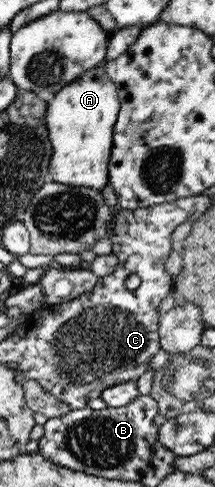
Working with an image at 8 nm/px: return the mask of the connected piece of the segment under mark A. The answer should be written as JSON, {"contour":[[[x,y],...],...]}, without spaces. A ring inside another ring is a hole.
{"contour":[[[102,64],[87,70],[77,80],[55,92],[47,102],[46,126],[53,148],[48,167],[52,182],[102,192],[109,181],[108,166],[120,104],[117,88]]]}

